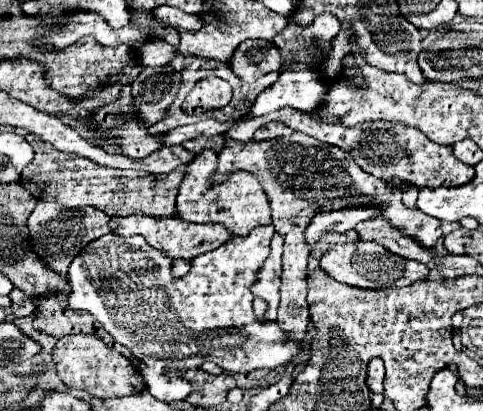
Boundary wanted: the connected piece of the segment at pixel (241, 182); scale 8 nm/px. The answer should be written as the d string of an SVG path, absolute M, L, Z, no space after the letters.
M203 150L195 160L189 164L189 170L181 182L179 196L177 196L177 214L179 218L187 222L197 222L197 224L207 224L207 222L217 222L223 224L227 230L231 230L237 236L247 236L251 228L255 226L265 226L271 224L271 206L269 198L249 172L231 172L229 180L223 184L211 184L211 176L215 174L219 156L217 152Z

